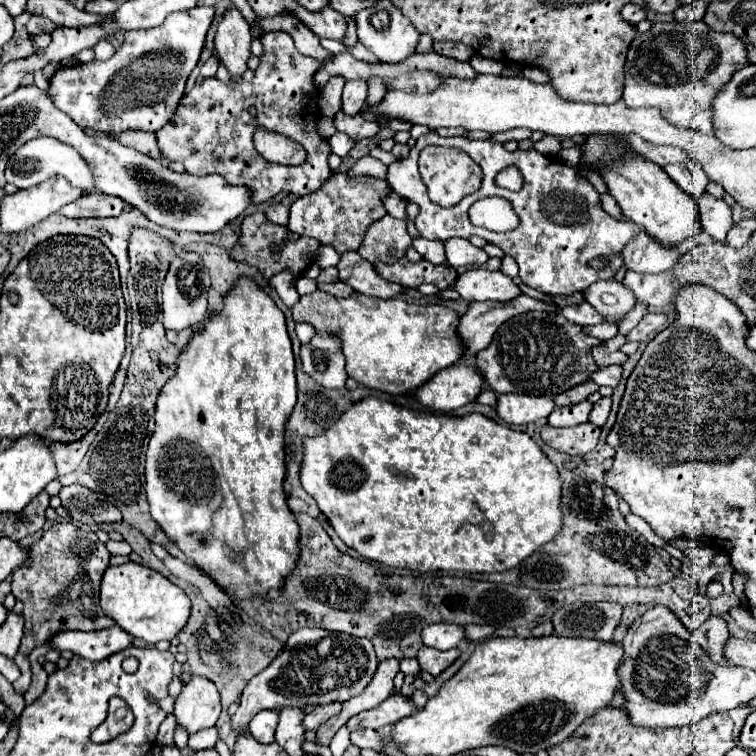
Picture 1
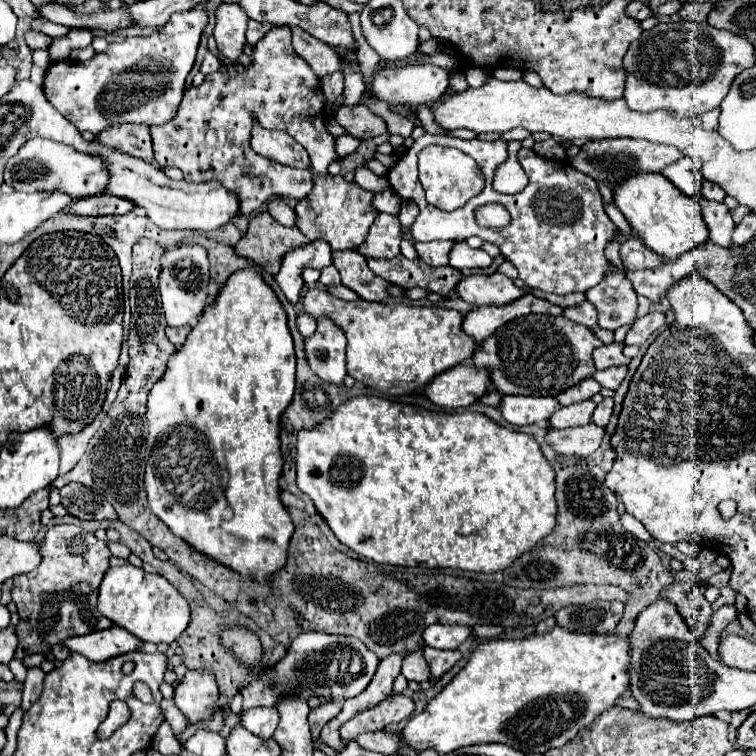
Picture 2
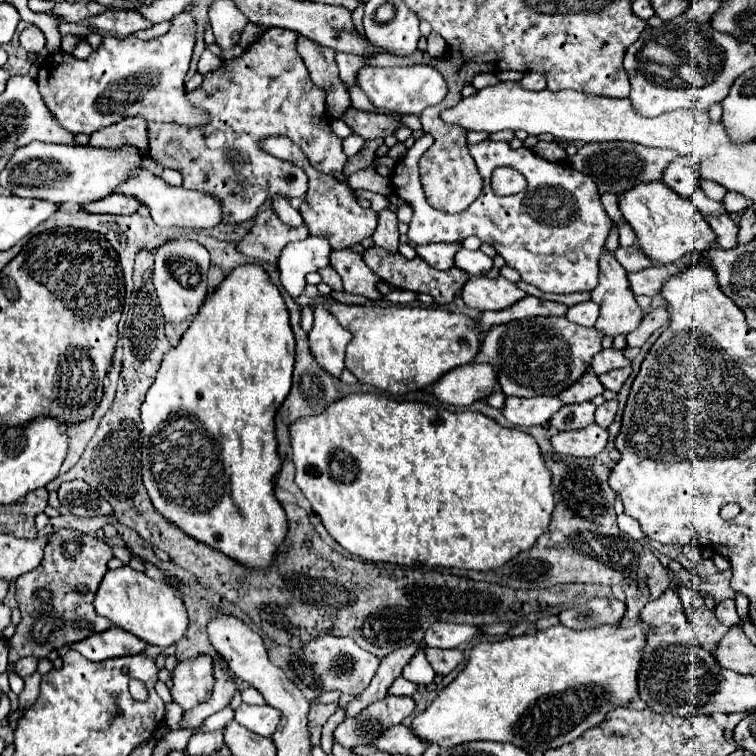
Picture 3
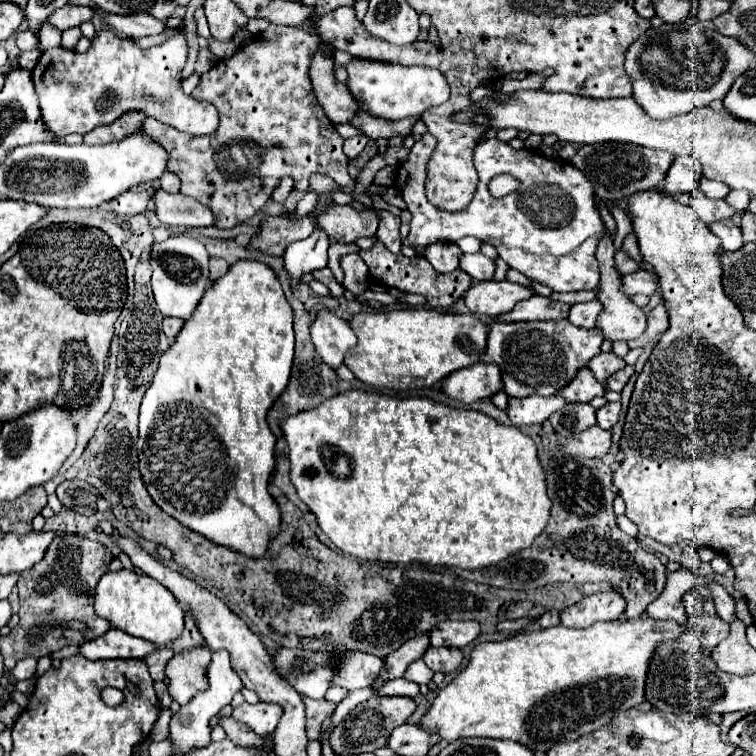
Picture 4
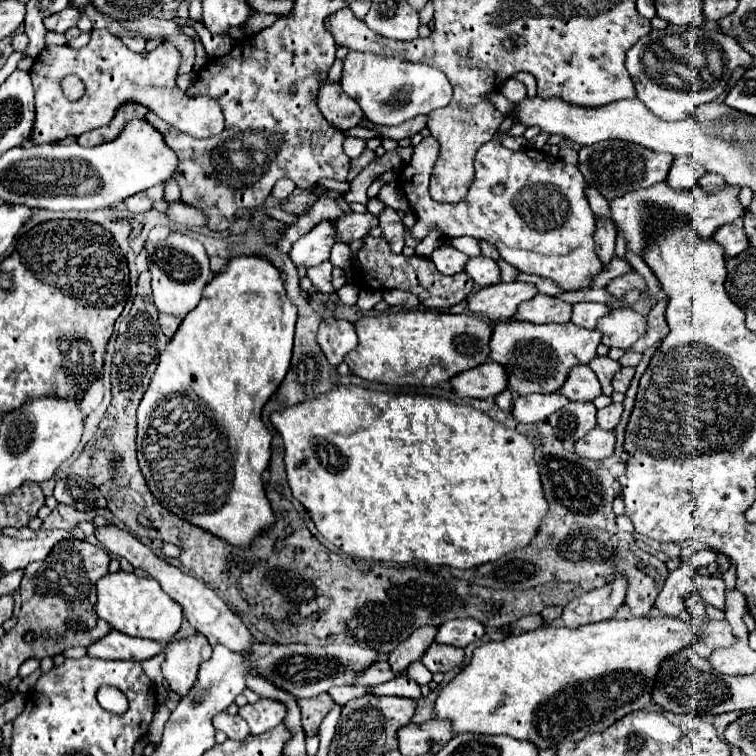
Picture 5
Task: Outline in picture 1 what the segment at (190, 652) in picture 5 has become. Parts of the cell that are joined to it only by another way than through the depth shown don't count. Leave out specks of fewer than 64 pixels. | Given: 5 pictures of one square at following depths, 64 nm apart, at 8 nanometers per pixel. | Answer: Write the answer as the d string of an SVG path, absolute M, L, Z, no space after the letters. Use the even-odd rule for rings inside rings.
M192 676L176 698L174 716L188 734L214 726L220 716L220 694L214 682L204 676Z

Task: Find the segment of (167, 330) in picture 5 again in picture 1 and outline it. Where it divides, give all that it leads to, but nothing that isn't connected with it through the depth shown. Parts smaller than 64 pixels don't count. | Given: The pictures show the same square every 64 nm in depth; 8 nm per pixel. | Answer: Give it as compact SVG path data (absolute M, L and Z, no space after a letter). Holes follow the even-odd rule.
M186 328L186 330L180 330L180 332L168 330L168 332L166 332L166 338L168 338L174 346L178 346L178 348L182 350L182 348L186 348L188 340L192 338L192 328Z

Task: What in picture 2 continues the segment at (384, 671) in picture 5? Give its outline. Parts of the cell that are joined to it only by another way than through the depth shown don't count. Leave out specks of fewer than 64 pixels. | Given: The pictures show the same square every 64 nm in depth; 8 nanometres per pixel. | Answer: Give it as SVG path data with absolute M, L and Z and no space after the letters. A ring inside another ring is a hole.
M306 632L300 634L292 644L284 660L280 660L272 672L264 674L260 680L250 682L246 688L242 688L242 698L244 704L242 708L254 708L254 706L274 706L278 694L294 694L302 698L310 696L324 696L324 698L334 698L334 700L348 700L358 696L372 680L376 668L378 668L378 656L374 652L366 650L366 646L352 638L352 636L334 636L334 634L324 634L324 632ZM352 654L360 656L360 664L356 666L350 658Z

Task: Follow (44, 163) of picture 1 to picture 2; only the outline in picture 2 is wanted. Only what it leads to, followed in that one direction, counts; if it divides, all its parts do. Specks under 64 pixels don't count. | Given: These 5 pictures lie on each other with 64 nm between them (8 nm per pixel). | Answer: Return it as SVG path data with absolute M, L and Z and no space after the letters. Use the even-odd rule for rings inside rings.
M32 138L8 160L4 182L20 192L68 192L74 200L80 200L106 192L108 170L104 162L94 160L94 154L76 152L46 138Z

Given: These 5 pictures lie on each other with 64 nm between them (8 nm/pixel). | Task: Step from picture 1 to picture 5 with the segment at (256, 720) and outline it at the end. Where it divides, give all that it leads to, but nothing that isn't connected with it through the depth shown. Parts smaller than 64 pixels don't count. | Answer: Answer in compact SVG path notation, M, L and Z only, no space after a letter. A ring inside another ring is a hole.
M260 698L258 702L240 708L240 716L248 722L250 734L262 734L284 720L286 706L272 698Z

